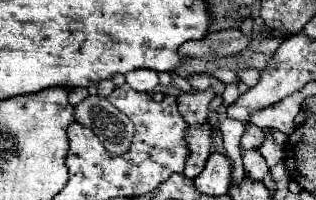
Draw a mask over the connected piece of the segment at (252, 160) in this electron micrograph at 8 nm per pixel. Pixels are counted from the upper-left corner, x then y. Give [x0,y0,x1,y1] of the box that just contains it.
[241,149,269,181]

